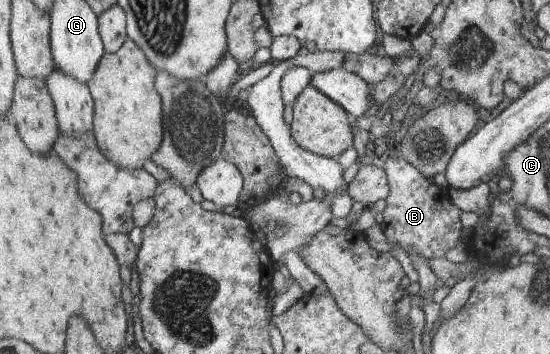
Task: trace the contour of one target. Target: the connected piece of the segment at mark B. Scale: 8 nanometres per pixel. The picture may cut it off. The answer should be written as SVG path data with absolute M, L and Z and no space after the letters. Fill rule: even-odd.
M383 156L384 169L390 183L390 194L383 211L384 235L389 244L395 243L406 252L417 251L428 259L445 257L445 253L461 240L463 210L455 205L447 189L429 183L420 169L402 157Z

